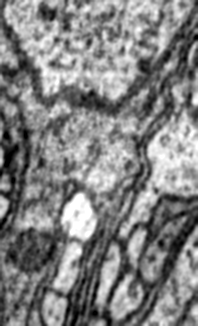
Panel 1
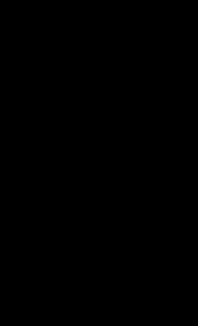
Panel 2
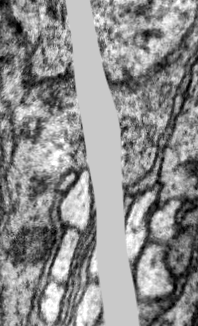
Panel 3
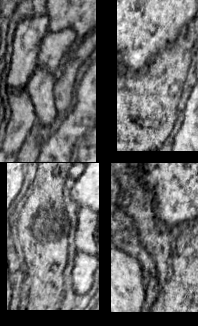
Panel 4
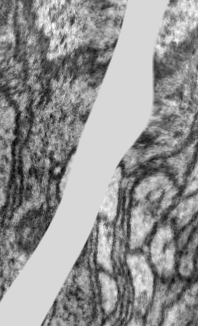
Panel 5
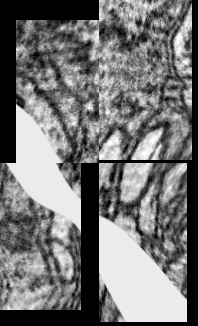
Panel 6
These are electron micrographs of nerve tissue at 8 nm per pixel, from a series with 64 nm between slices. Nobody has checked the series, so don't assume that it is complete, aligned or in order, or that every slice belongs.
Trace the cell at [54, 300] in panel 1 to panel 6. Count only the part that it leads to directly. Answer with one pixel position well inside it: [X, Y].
[66, 263]

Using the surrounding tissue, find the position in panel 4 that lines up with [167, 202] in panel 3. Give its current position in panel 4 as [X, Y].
[50, 41]

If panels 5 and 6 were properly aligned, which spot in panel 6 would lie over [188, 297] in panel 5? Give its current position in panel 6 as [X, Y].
[177, 273]

